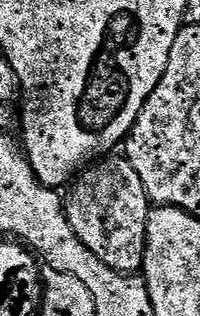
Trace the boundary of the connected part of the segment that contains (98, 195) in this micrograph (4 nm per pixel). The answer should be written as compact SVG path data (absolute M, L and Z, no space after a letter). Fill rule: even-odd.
M106 161L92 164L74 182L75 190L66 206L67 216L81 240L99 254L110 269L120 275L135 275L143 260L149 257L153 202L147 194L142 172L136 166L134 169L127 161Z

